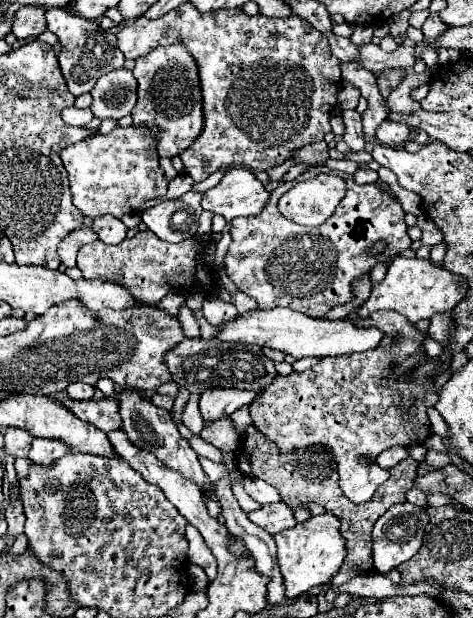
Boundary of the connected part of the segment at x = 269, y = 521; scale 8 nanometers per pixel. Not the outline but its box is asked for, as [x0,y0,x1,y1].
[249,501,297,535]

